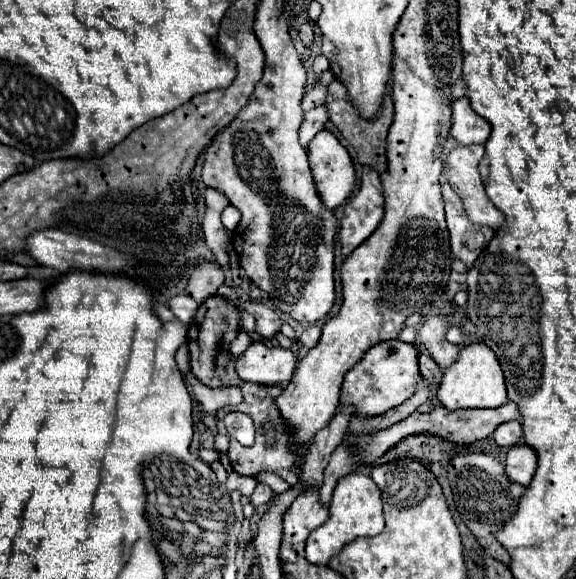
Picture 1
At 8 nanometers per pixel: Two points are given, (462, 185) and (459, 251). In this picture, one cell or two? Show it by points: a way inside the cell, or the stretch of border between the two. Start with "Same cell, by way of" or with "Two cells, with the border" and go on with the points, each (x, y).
Two cells, with the border (441, 182), (449, 183), (453, 191), (459, 195), (463, 202), (465, 213), (469, 216), (471, 223), (489, 226), (494, 230)

